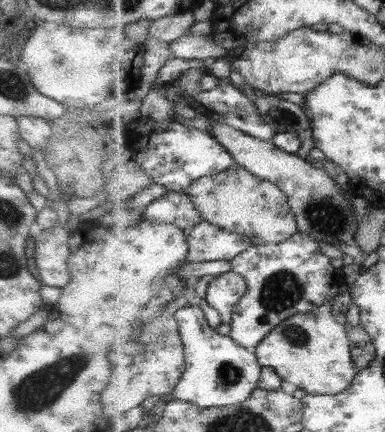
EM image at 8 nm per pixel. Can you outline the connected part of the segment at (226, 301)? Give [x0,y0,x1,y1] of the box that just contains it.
[207,270,247,323]

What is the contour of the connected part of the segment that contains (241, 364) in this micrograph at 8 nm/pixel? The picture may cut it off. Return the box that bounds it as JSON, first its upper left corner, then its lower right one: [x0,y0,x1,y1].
[172,306,262,409]

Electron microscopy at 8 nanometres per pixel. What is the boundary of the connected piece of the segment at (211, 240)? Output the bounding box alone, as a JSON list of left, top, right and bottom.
[185,221,254,263]

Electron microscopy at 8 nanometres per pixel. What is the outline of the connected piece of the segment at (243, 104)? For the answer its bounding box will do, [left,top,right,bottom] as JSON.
[176,68,277,141]

